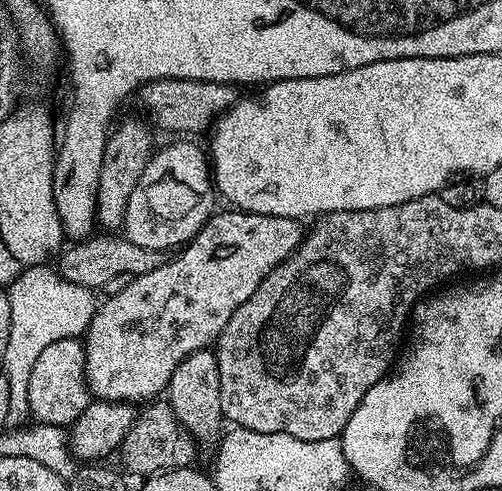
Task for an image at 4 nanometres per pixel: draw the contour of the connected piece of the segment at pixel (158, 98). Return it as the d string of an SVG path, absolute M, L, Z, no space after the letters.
M163 78L144 83L138 91L139 98L140 106L145 110L143 113L151 119L157 131L169 130L176 134L172 136L196 136L192 134L200 134L204 129L205 133L221 114L238 101L238 90L227 82Z

